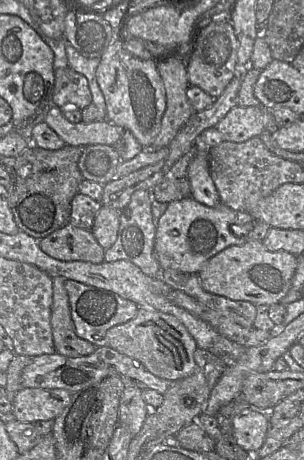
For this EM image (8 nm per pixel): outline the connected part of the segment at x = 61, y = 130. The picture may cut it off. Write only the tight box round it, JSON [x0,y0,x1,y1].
[44,105,122,146]

